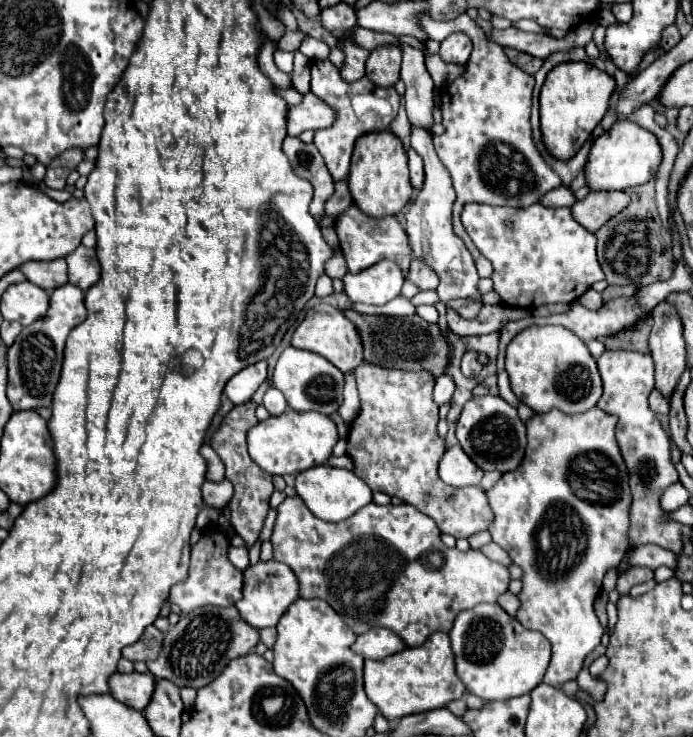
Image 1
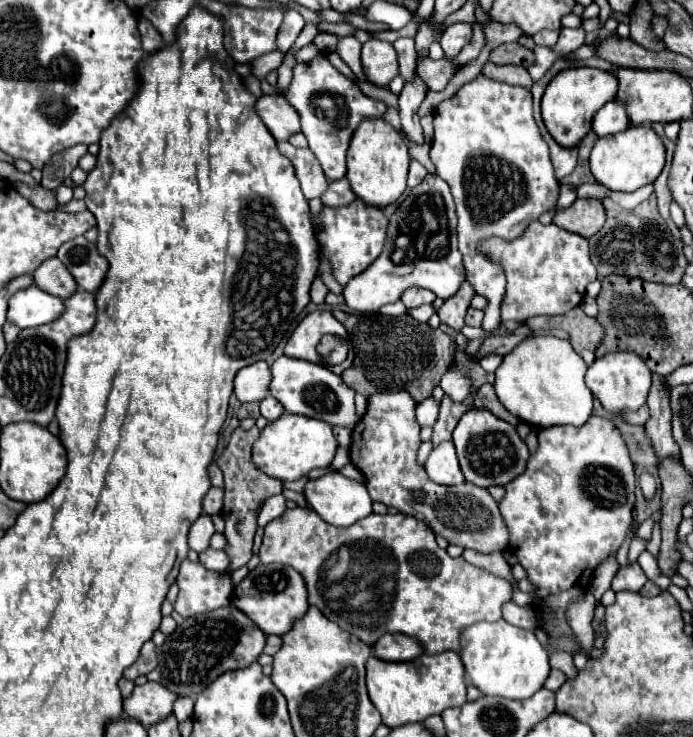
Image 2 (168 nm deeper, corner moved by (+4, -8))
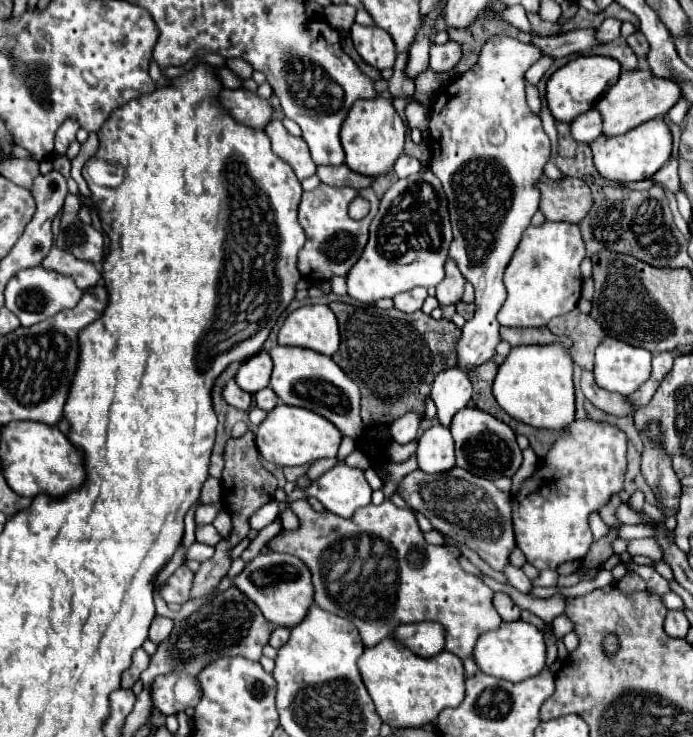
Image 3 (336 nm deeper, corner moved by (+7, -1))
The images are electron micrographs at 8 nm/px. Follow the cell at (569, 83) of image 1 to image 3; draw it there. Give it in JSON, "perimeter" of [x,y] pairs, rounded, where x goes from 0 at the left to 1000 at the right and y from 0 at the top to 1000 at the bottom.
{"perimeter":[[[837,76],[831,81],[823,81],[817,90],[805,92],[788,114],[788,138],[794,155],[805,166],[825,166],[831,155],[851,149],[860,136],[877,122],[877,117],[886,117],[886,111],[895,106],[895,98],[895,87],[877,76]]]}

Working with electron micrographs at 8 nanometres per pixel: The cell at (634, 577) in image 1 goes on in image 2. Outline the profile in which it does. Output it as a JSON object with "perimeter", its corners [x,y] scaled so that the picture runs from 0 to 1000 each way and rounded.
{"perimeter":[[[911,764],[905,769],[896,769],[887,783],[885,783],[885,791],[882,791],[882,799],[890,805],[890,802],[902,802],[902,799],[911,799],[911,802],[922,802],[928,794],[931,794],[934,783],[928,777],[928,772],[922,769],[922,764]]]}

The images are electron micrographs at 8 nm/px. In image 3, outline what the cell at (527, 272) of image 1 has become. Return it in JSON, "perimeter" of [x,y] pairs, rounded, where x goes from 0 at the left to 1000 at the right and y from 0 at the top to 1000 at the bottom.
{"perimeter":[[[788,299],[782,307],[762,307],[727,369],[727,388],[733,393],[733,404],[719,423],[719,437],[724,442],[788,442],[799,429],[823,423],[837,407],[837,391],[840,391],[837,358],[843,350],[846,350],[846,336],[843,336],[837,309],[831,304]]]}

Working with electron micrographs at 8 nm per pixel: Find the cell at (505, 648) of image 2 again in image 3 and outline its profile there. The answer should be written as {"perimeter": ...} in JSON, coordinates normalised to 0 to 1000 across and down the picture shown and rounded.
{"perimeter":[[[756,841],[724,844],[716,855],[693,860],[681,890],[698,915],[733,925],[756,925],[788,906],[788,877],[782,858]]]}

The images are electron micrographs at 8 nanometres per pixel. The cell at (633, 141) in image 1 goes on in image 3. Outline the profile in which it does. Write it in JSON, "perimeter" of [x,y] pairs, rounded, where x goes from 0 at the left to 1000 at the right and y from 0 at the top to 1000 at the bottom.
{"perimeter":[[[935,163],[918,174],[912,174],[906,182],[898,185],[874,185],[869,182],[854,193],[854,209],[857,209],[857,225],[860,231],[886,247],[918,247],[918,244],[935,244],[944,233],[949,233],[964,217],[970,206],[970,185],[958,163]]]}

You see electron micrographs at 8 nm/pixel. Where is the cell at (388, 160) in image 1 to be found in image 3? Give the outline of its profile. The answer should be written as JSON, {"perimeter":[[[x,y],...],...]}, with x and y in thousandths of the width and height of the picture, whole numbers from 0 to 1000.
{"perimeter":[[[554,133],[517,136],[505,147],[502,160],[496,163],[491,176],[494,201],[499,206],[499,225],[534,242],[560,239],[569,231],[571,217],[583,206],[583,182],[586,182],[586,171],[571,155],[563,136],[554,136]]]}

